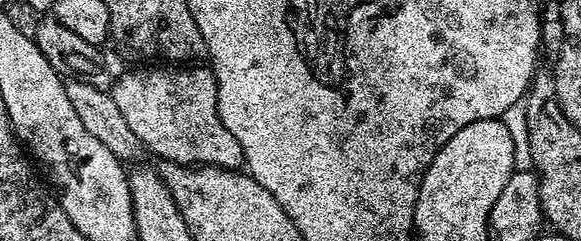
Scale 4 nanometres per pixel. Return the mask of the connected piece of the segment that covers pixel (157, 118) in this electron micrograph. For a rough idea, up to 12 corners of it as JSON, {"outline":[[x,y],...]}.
{"outline":[[208,66],[129,71],[111,94],[161,161],[237,169]]}

